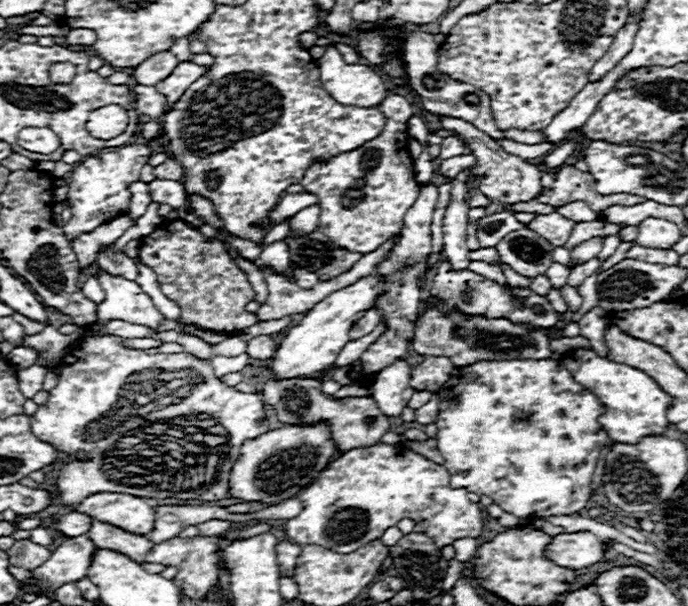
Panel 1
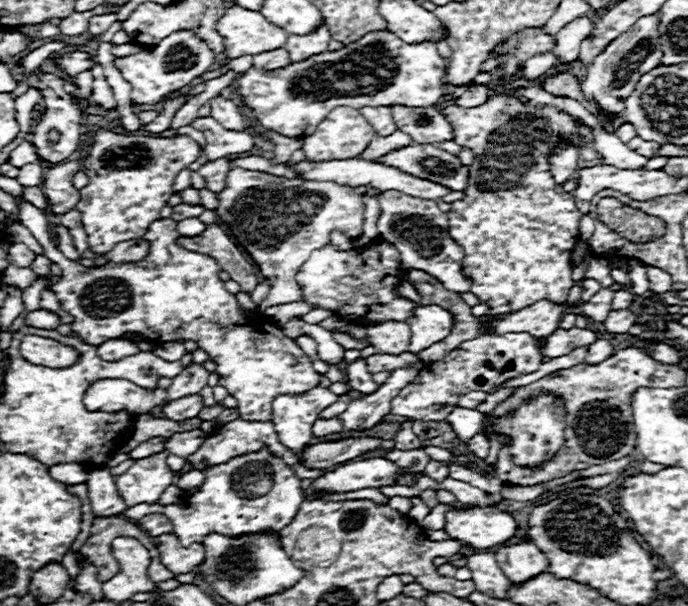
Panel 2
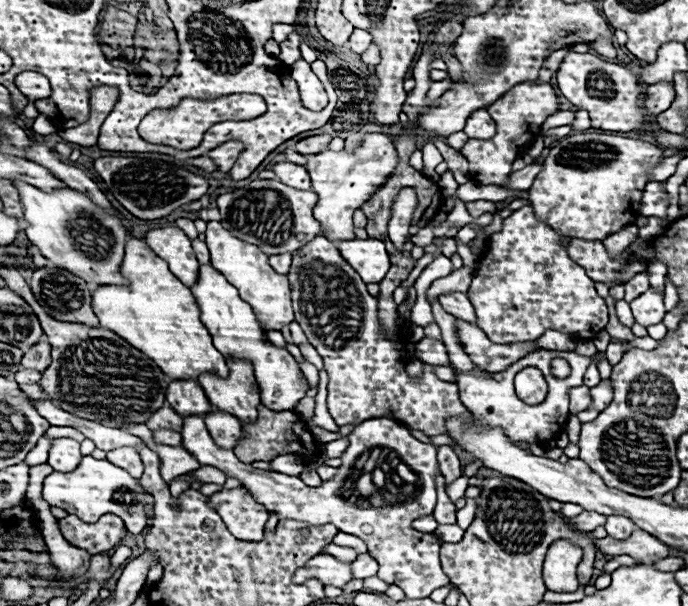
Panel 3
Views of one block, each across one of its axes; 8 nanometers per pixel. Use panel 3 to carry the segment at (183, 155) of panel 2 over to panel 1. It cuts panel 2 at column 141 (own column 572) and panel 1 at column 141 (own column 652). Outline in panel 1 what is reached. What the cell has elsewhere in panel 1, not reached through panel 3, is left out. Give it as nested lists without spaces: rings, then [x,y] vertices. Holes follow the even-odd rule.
[[[126,144],[118,148],[106,148],[96,156],[88,156],[80,166],[72,170],[68,178],[68,200],[72,206],[72,218],[62,226],[68,240],[78,238],[84,232],[92,232],[102,222],[122,216],[130,204],[128,186],[140,180],[140,168],[152,156],[148,144]]]

